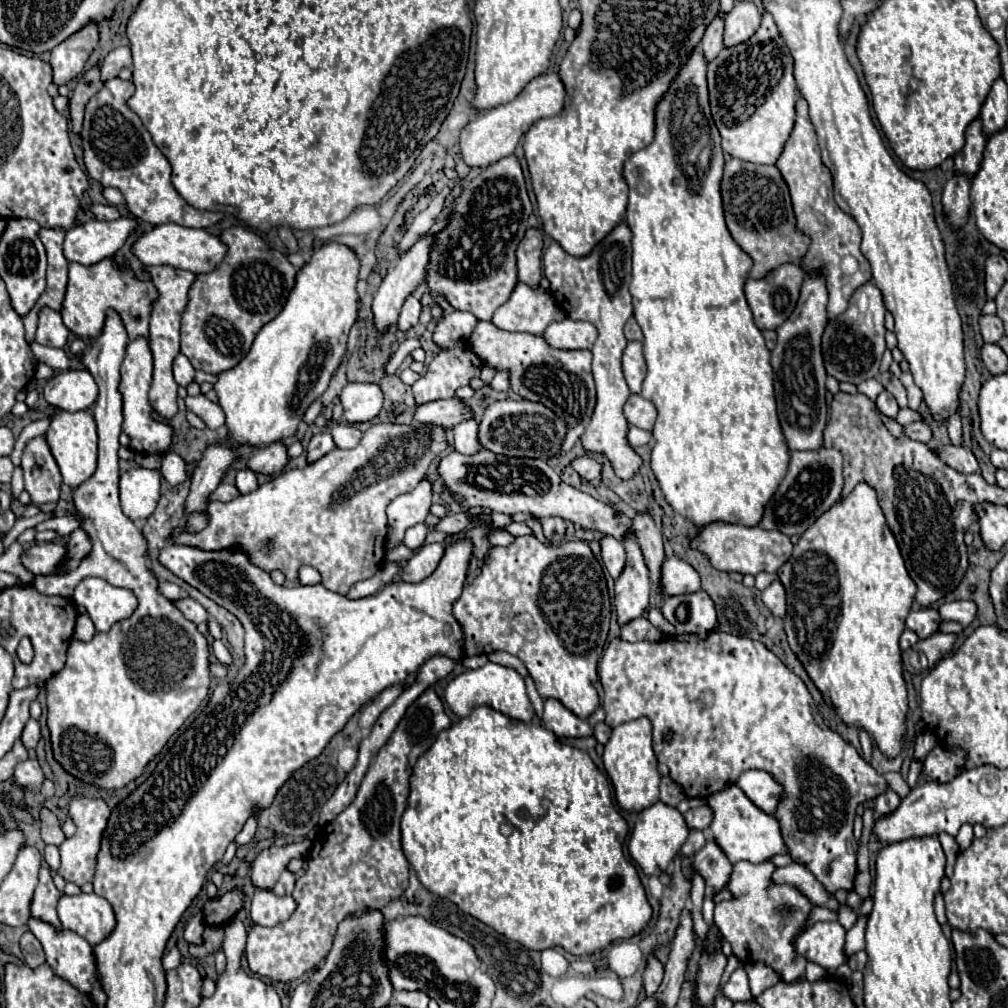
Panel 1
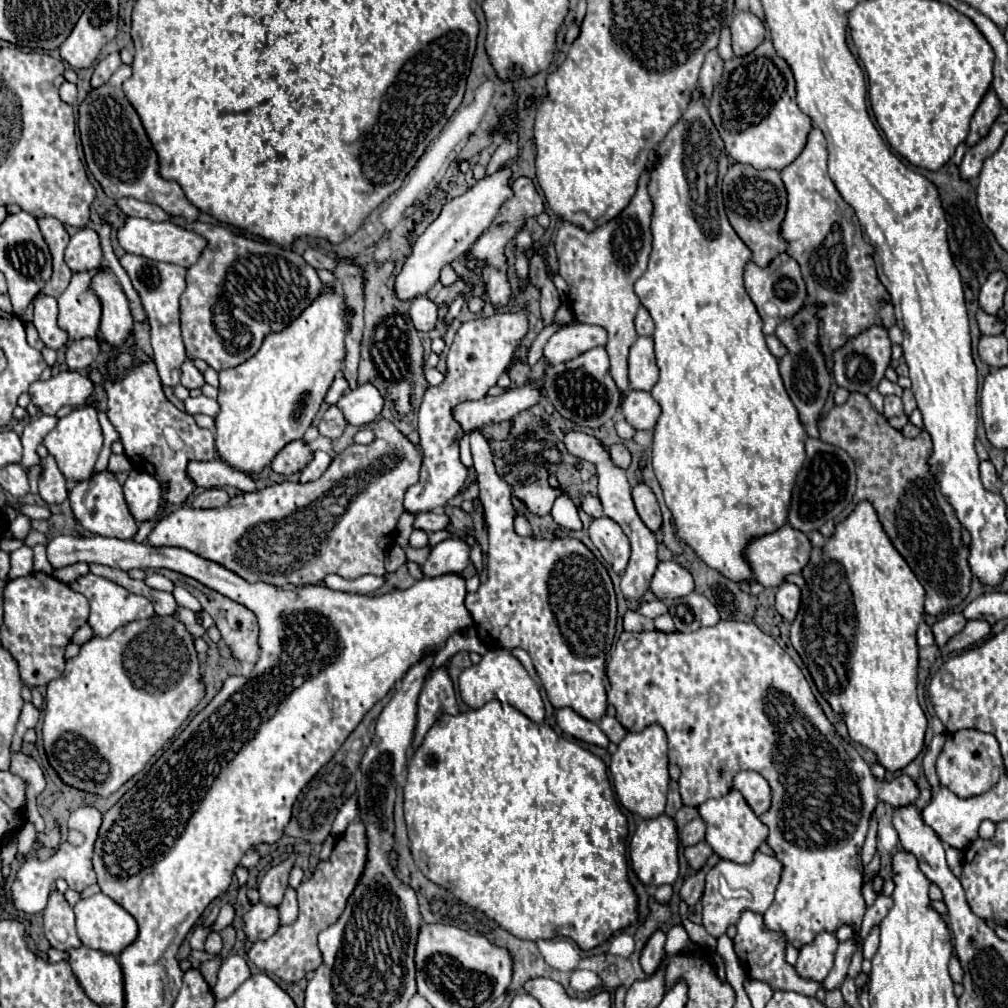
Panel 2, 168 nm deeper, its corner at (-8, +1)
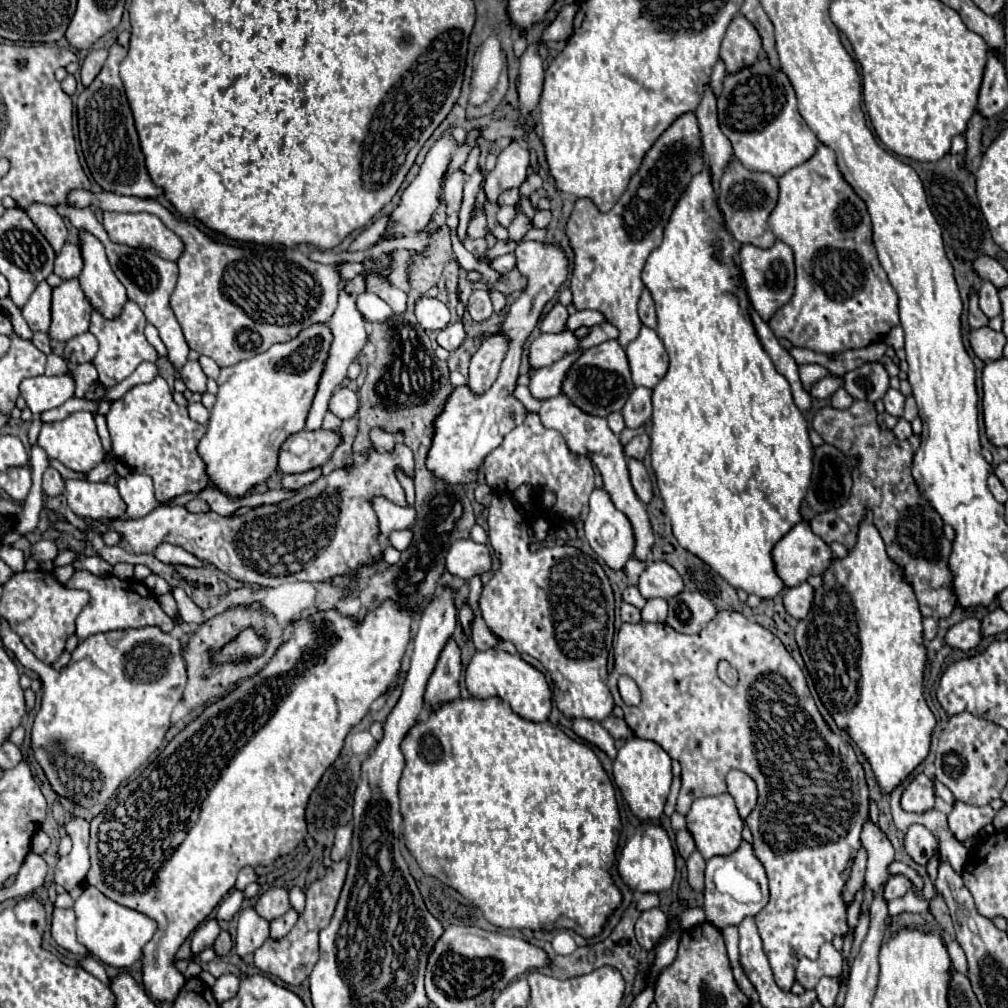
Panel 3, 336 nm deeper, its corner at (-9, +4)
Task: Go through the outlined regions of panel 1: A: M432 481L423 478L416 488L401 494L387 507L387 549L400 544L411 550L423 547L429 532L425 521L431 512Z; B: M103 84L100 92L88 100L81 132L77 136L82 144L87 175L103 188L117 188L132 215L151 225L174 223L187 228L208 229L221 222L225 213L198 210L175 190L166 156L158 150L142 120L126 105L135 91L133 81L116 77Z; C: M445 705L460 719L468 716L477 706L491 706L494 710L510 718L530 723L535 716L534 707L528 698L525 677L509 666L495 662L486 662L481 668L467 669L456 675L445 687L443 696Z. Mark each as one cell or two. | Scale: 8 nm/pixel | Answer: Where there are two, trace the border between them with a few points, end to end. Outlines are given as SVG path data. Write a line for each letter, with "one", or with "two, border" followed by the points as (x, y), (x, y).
A: two, border (424, 523), (412, 525), (404, 533), (403, 543)
B: one
C: one

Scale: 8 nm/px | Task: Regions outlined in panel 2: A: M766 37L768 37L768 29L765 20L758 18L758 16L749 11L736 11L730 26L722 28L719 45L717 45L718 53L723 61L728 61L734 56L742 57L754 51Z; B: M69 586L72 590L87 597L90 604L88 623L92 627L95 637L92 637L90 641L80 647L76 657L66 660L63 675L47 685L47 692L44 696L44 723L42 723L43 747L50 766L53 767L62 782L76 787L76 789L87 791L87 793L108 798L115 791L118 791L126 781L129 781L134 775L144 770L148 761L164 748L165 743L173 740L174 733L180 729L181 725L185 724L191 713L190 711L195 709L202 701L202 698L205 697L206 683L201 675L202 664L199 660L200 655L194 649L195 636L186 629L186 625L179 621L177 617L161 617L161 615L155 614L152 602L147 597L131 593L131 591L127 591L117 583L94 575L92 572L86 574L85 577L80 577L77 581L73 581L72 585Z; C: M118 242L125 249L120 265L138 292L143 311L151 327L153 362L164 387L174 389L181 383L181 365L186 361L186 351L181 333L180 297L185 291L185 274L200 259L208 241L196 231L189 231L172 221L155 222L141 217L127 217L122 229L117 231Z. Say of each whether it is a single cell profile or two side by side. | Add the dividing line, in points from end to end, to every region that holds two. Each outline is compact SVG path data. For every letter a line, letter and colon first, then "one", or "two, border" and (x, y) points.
A: two, border (730, 26), (730, 44), (735, 55)
B: two, border (155, 614), (148, 618), (119, 626), (107, 636), (95, 636)
C: two, border (126, 253), (138, 254), (162, 262), (180, 264), (186, 268)

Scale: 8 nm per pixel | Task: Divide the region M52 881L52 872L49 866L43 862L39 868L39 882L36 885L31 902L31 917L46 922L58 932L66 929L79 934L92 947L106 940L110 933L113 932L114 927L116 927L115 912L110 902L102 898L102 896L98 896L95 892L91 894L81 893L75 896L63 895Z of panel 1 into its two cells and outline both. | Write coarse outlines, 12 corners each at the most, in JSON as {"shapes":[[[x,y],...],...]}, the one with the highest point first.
{"shapes":[[[43,862],[31,902],[31,917],[61,932],[57,906],[63,893]],[[95,892],[62,895],[63,929],[92,947],[116,927],[110,902]]]}

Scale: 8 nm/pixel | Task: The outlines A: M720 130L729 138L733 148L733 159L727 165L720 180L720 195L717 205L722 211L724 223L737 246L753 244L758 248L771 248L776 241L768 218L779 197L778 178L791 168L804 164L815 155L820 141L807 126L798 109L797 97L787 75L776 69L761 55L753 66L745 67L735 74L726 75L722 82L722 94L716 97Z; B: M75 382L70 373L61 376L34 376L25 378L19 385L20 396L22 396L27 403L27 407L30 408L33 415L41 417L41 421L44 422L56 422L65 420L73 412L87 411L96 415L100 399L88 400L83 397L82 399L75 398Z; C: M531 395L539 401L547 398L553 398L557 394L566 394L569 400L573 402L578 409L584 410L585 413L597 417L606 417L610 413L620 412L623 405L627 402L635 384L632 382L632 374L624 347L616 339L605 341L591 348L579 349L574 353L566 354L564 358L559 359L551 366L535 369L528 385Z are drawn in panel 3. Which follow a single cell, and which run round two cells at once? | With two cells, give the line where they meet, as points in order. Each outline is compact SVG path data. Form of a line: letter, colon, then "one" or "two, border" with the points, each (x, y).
A: two, border (733, 158), (735, 157), (744, 167), (751, 171), (767, 172), (777, 179)
B: two, border (73, 397), (45, 410), (39, 416)
C: two, border (582, 351), (570, 366), (561, 382), (560, 389), (562, 392)

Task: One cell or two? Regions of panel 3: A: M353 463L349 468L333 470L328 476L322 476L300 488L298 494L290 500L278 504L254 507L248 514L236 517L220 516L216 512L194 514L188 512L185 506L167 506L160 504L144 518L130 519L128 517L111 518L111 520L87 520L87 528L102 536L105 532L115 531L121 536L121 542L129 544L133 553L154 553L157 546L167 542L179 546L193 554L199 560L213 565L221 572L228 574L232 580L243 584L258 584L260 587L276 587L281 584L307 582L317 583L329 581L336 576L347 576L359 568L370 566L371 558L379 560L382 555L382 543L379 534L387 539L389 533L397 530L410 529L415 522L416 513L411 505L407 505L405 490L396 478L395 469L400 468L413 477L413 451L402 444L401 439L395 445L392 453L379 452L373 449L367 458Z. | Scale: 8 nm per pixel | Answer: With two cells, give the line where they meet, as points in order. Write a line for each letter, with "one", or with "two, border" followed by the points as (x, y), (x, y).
A: two, border (406, 505), (401, 506), (382, 495), (376, 495), (370, 500), (380, 532)

